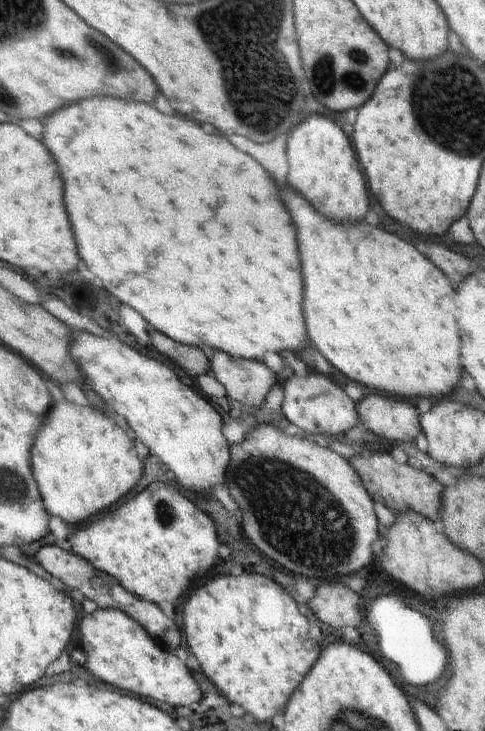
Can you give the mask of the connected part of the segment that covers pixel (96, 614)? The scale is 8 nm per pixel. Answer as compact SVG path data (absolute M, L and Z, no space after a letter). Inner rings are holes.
M99 608L88 613L81 621L80 634L81 648L88 658L86 666L104 682L172 706L190 706L202 700L198 684L188 672L188 666L184 666L183 654L169 651L158 644L141 624L125 612ZM178 654L182 654L182 658Z

